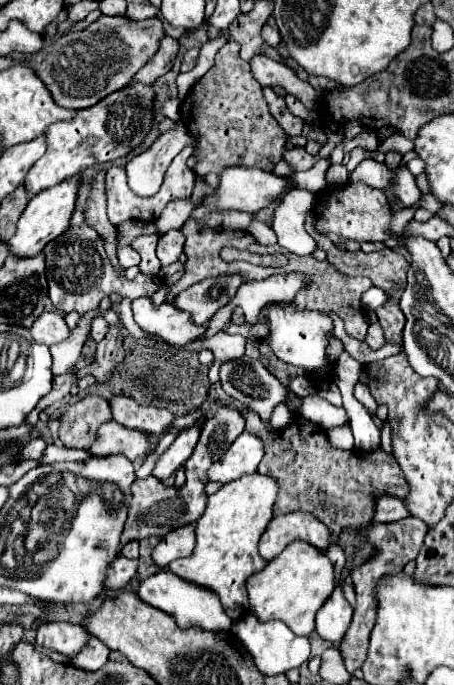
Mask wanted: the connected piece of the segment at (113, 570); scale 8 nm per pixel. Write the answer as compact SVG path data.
M119 555L107 569L107 577L105 577L105 587L107 589L113 589L113 591L119 591L123 589L137 573L137 561L133 559L127 559L123 555Z

